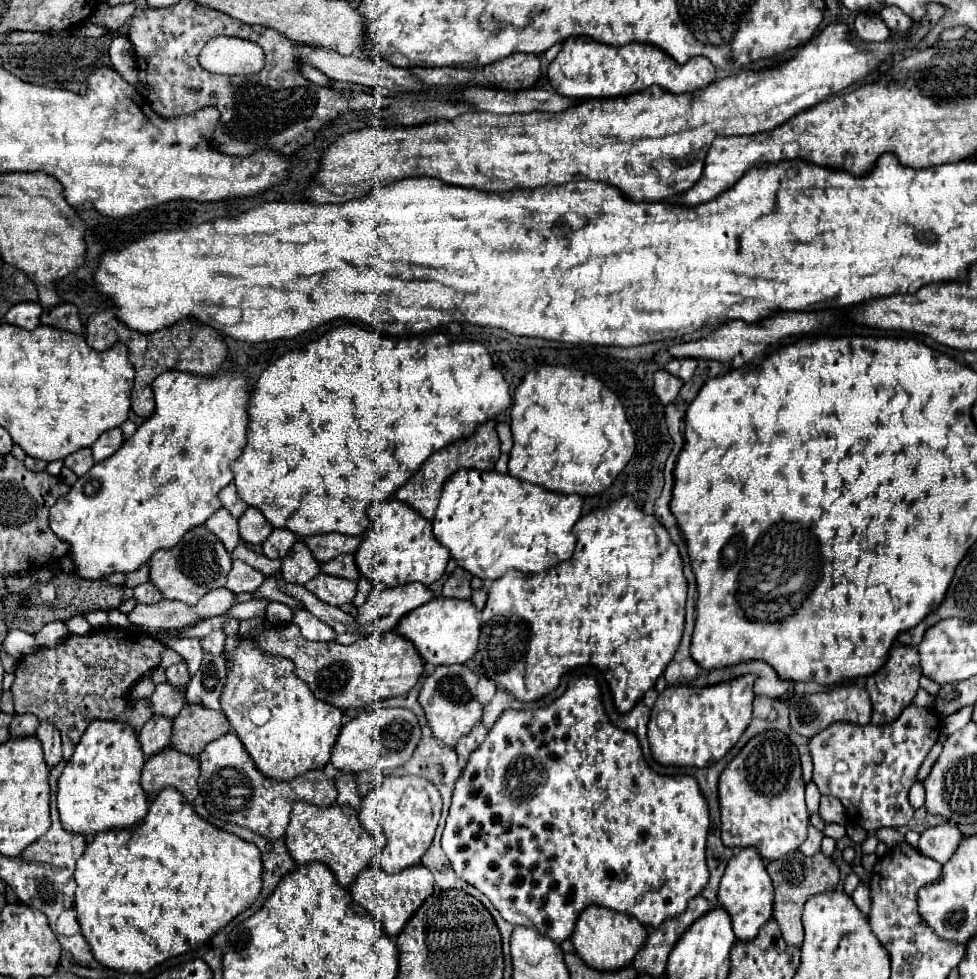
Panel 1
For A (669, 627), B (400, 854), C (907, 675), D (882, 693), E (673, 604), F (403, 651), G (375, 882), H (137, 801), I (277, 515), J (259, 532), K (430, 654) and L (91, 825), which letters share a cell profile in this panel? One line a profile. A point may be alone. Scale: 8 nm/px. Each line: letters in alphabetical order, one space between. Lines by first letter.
A E
B
C D
F
G
H L
I
J
K

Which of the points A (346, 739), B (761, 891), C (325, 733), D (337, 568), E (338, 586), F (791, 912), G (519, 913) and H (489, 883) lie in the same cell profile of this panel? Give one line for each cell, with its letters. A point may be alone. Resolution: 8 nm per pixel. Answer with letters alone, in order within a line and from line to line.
A
B
C
D
E
F
G H

